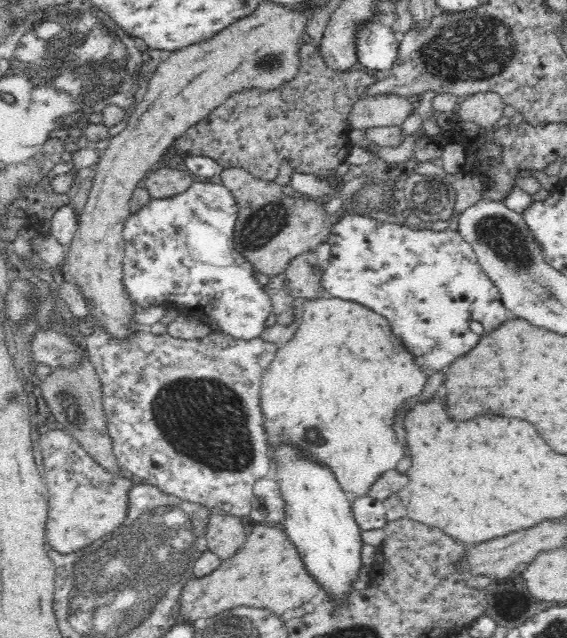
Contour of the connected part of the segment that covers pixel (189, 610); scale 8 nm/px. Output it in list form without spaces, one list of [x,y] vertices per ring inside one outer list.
[[[248,522],[247,539],[239,551],[233,557],[222,560],[209,575],[192,576],[181,591],[181,600],[185,620],[195,622],[240,605],[252,608],[267,606],[273,612],[283,614],[287,609],[295,610],[311,601],[321,588],[321,582],[307,570],[301,554],[288,539],[283,527]]]

